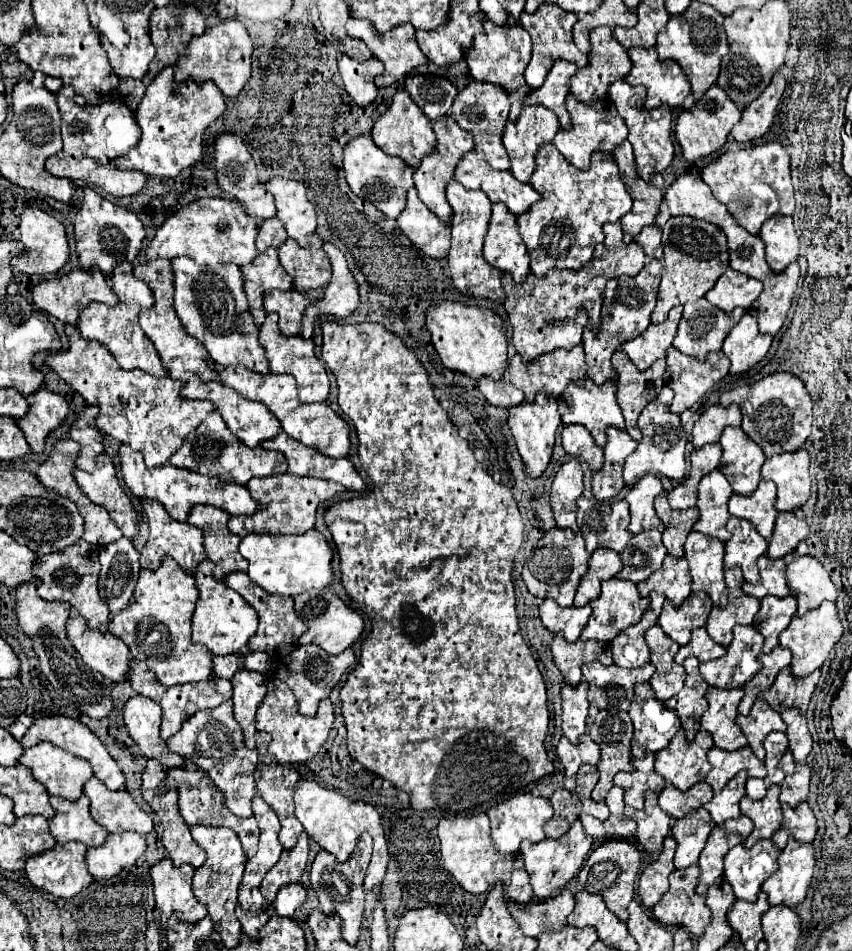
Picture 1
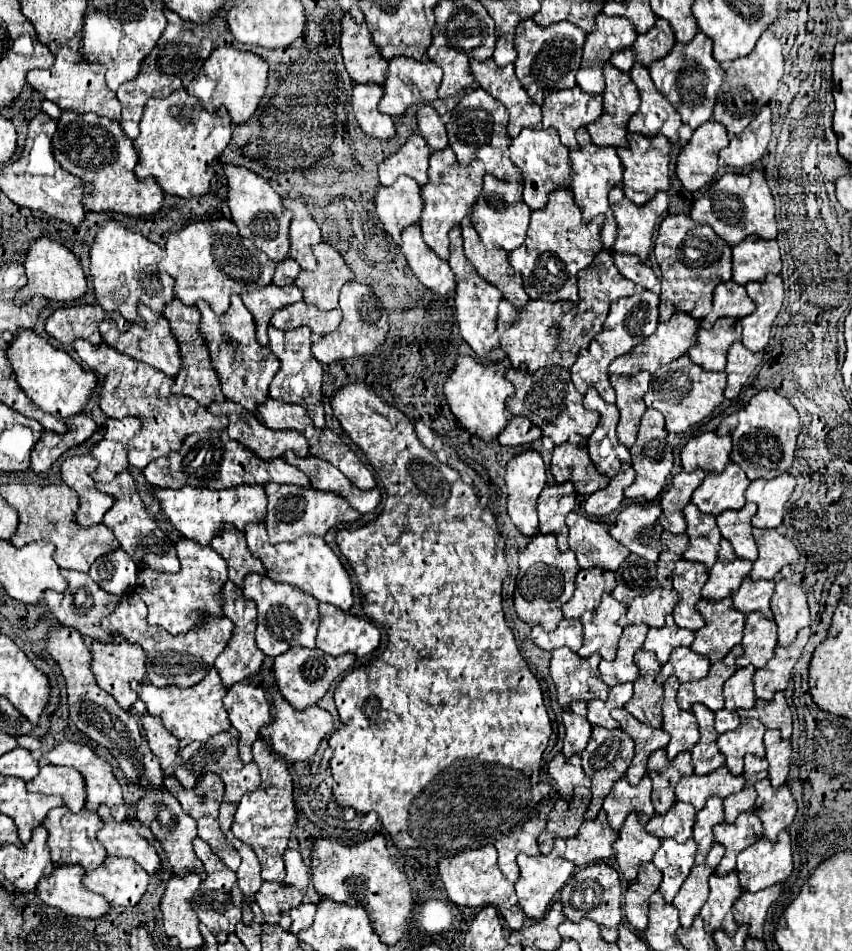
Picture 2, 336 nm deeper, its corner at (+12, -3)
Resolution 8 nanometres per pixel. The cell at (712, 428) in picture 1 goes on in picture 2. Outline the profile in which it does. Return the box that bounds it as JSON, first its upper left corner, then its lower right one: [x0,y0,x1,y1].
[681,432,731,472]

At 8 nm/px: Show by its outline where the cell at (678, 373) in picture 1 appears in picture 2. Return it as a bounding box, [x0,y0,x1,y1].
[643,354,725,432]

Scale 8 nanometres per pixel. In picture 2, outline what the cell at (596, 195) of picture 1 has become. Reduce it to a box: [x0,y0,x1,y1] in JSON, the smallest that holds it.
[509,188,605,300]

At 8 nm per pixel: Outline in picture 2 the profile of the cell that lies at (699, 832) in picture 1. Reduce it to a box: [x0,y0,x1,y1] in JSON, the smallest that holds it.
[653,838,697,902]

